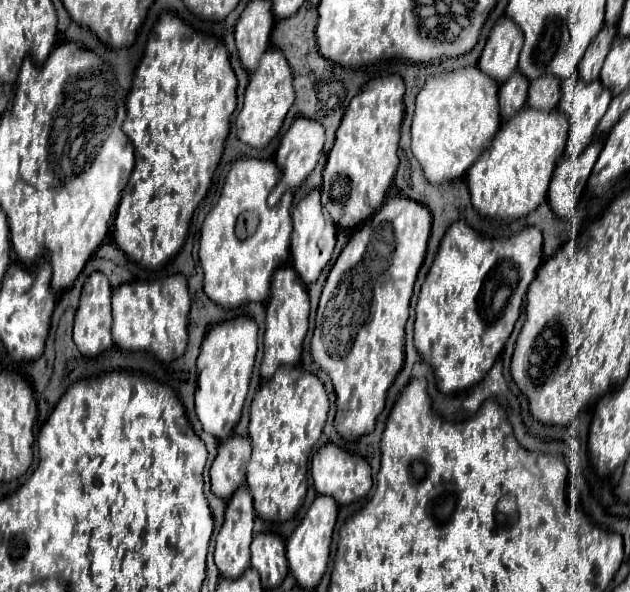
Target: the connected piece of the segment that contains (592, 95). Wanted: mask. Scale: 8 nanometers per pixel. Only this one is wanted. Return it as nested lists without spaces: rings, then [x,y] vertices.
[[[578,75],[562,81],[562,101],[560,101],[560,109],[566,113],[568,123],[570,123],[566,157],[578,157],[578,155],[586,149],[586,145],[592,141],[594,131],[596,131],[600,119],[604,117],[610,101],[612,101],[612,95],[610,95],[610,91],[606,91],[606,87],[602,87],[600,81],[584,81],[584,79],[580,79]]]

